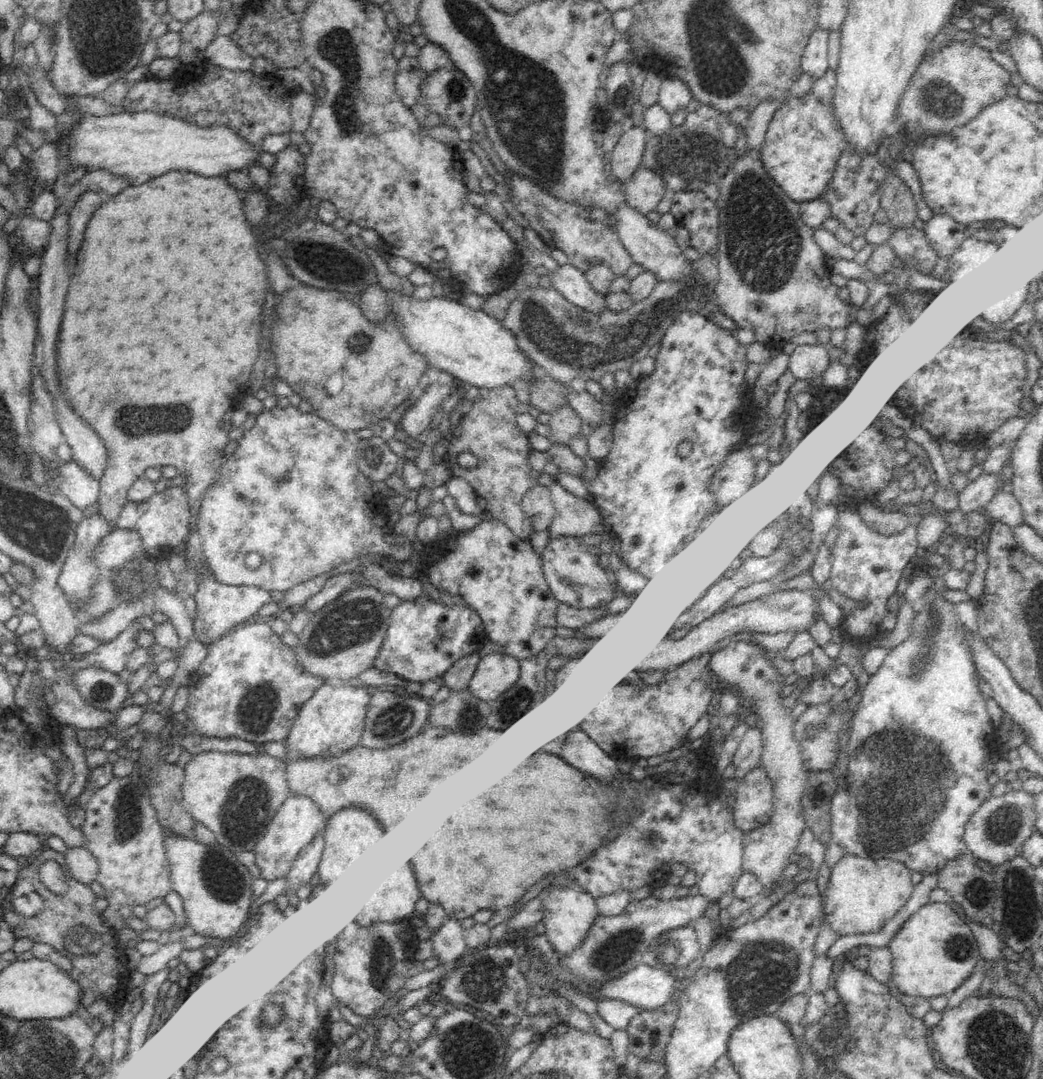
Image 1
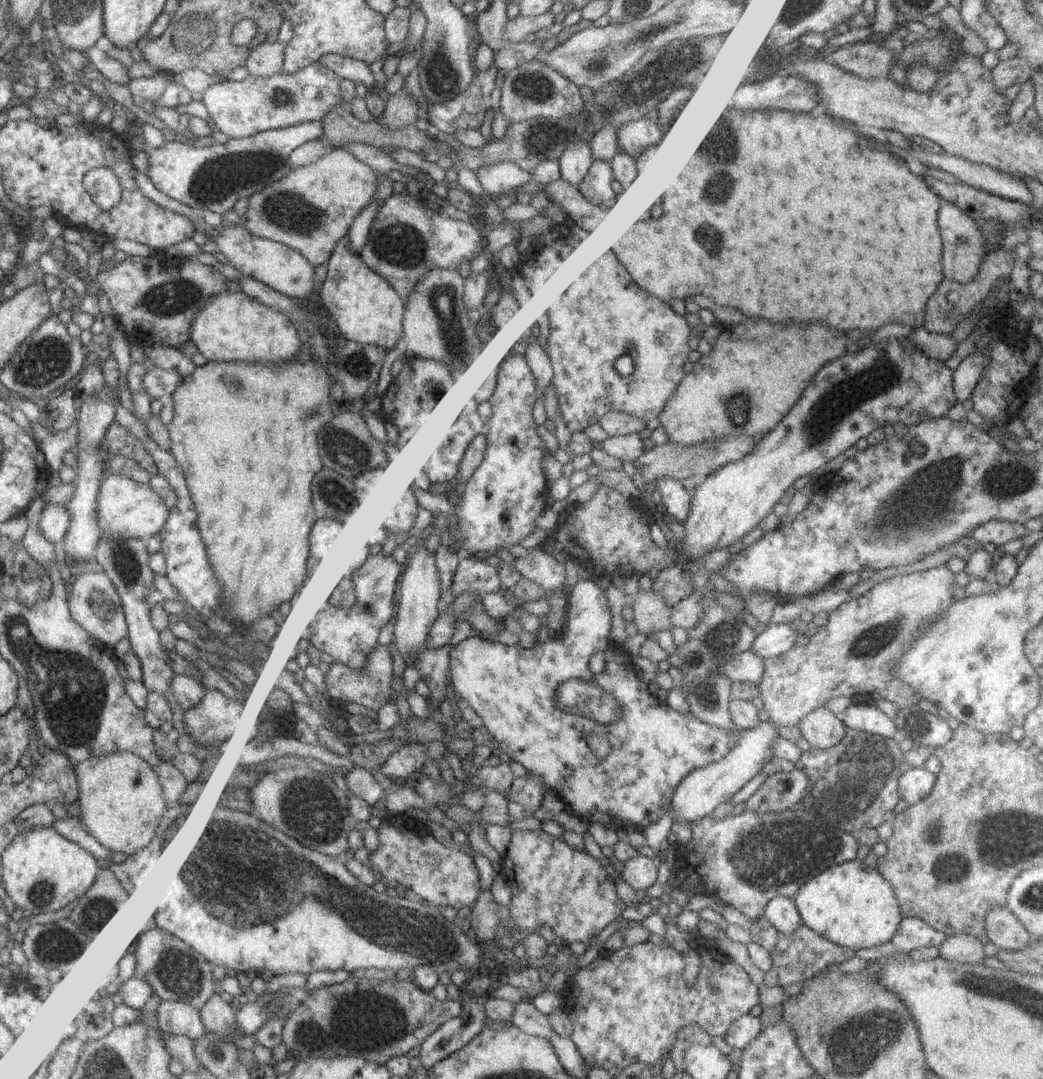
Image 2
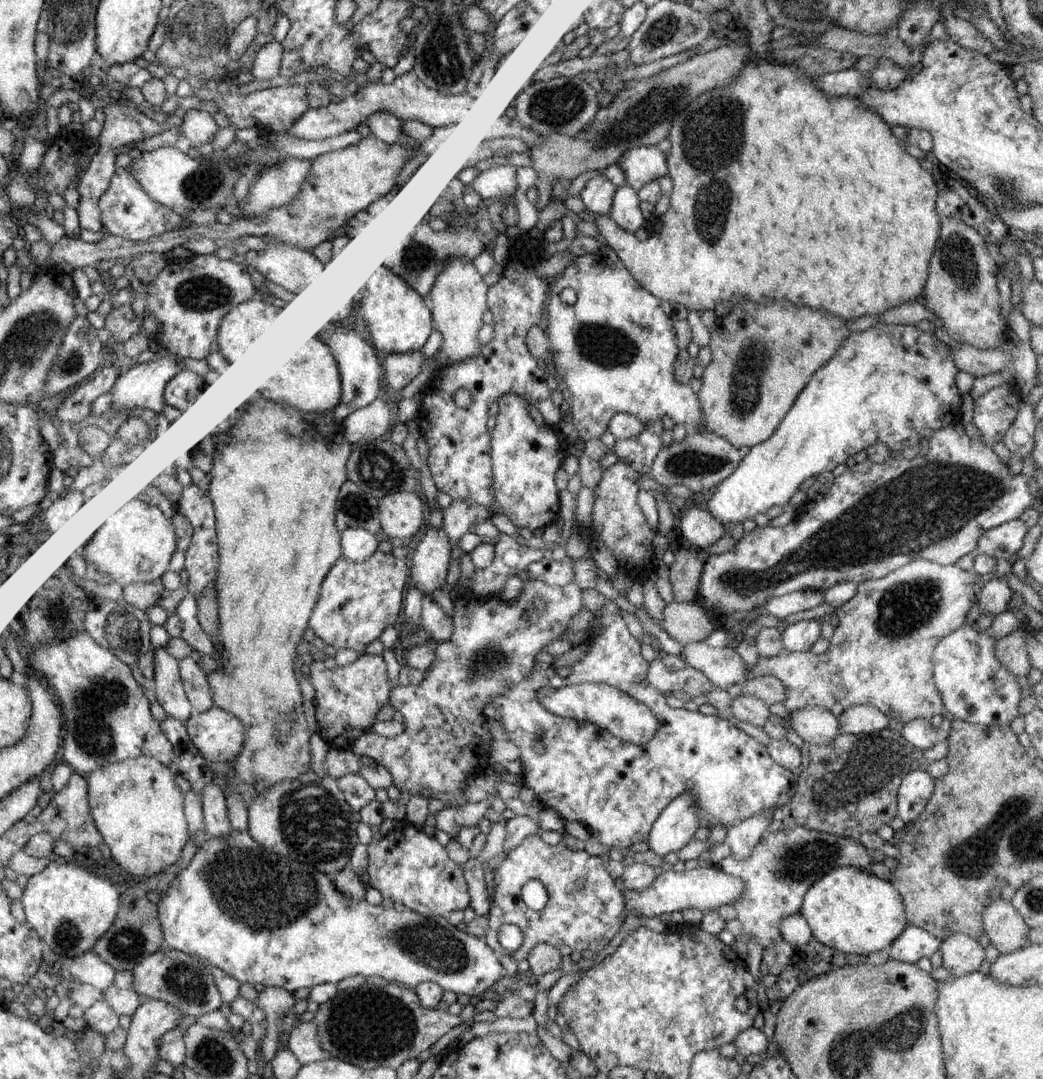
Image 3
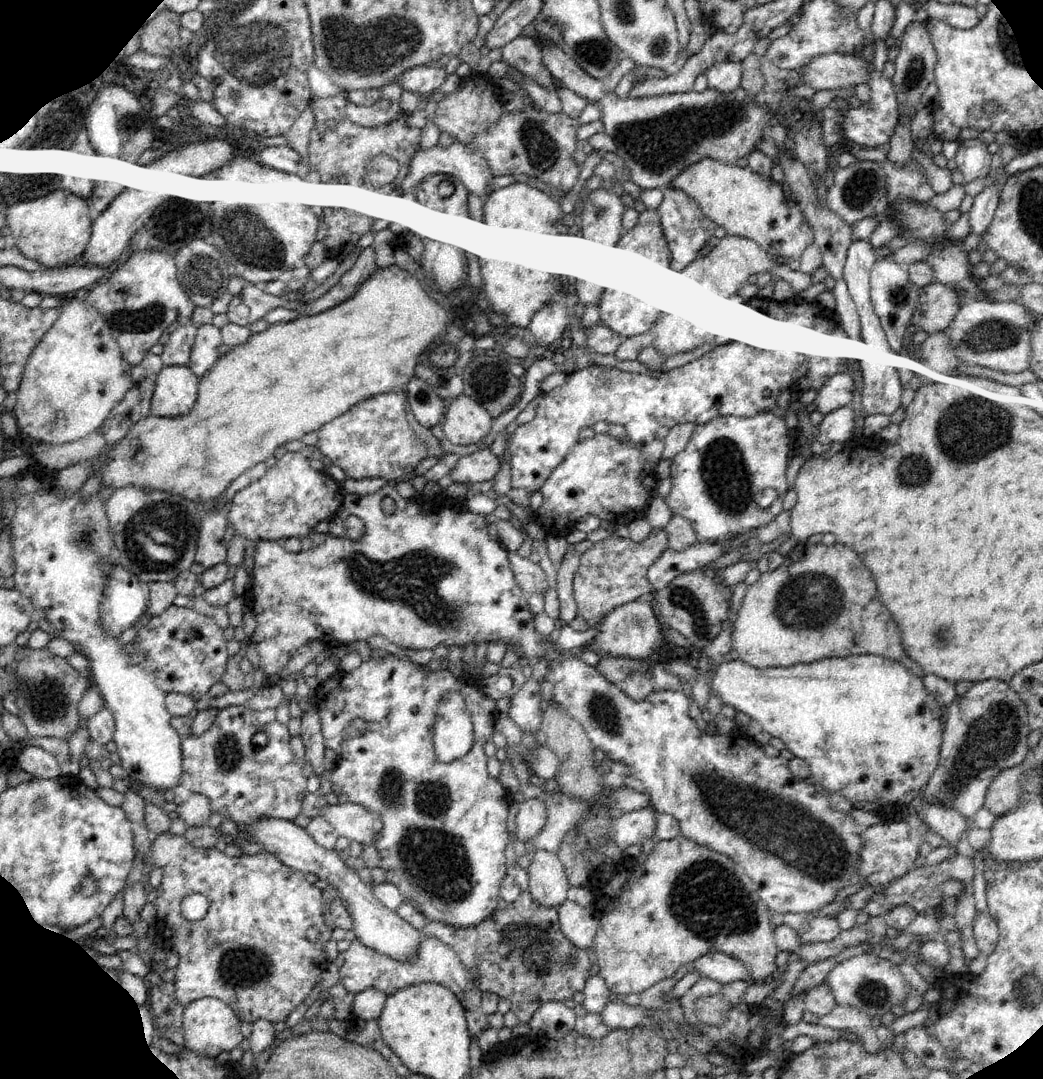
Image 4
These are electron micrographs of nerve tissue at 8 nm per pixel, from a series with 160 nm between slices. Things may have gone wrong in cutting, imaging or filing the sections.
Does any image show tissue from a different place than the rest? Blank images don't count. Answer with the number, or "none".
none

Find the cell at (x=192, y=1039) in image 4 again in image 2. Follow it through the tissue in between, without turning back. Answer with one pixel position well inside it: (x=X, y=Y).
(x=708, y=1066)

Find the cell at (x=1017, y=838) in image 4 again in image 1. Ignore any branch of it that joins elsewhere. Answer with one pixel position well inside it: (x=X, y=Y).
(x=186, y=2)

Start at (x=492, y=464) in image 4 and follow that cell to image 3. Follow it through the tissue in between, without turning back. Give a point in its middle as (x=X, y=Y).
(x=431, y=559)

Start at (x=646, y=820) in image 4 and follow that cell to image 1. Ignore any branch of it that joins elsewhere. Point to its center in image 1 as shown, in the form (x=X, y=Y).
(x=571, y=282)

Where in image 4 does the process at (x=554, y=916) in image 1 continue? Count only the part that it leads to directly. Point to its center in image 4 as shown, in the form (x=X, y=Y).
(x=261, y=234)

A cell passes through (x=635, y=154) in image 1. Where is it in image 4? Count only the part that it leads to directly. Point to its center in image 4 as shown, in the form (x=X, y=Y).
(x=577, y=925)

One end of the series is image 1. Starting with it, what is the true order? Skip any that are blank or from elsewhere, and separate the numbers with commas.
1, 2, 3, 4

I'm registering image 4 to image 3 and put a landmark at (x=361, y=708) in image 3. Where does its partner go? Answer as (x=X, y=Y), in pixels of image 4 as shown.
(x=290, y=511)

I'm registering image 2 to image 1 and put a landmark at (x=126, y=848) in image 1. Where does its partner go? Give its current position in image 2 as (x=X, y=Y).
(x=275, y=97)

